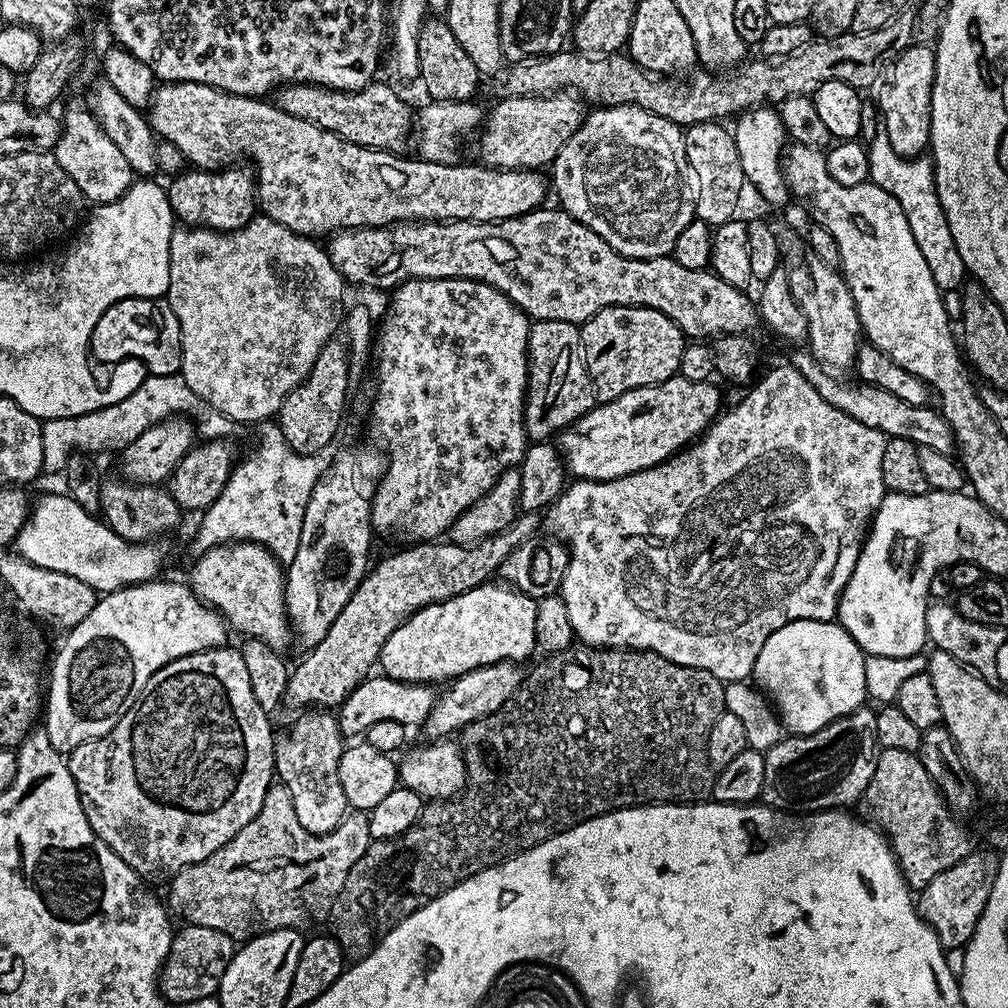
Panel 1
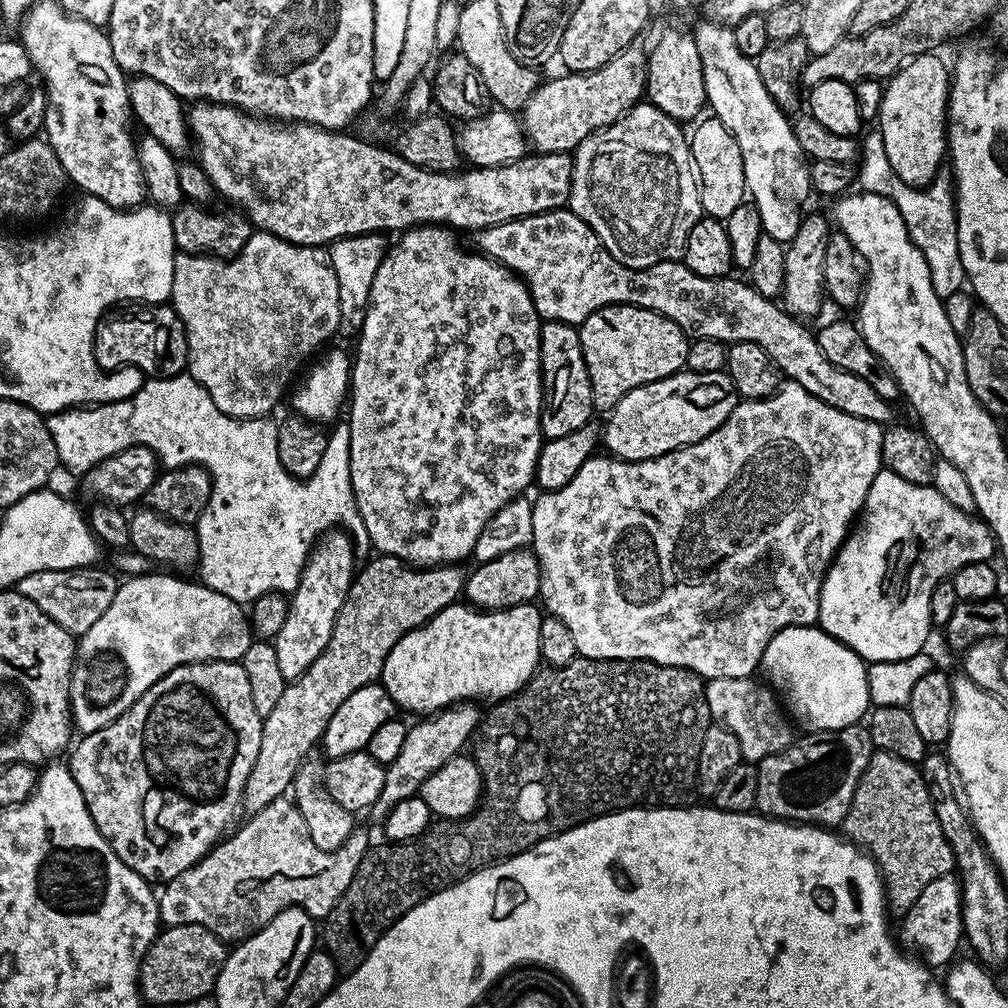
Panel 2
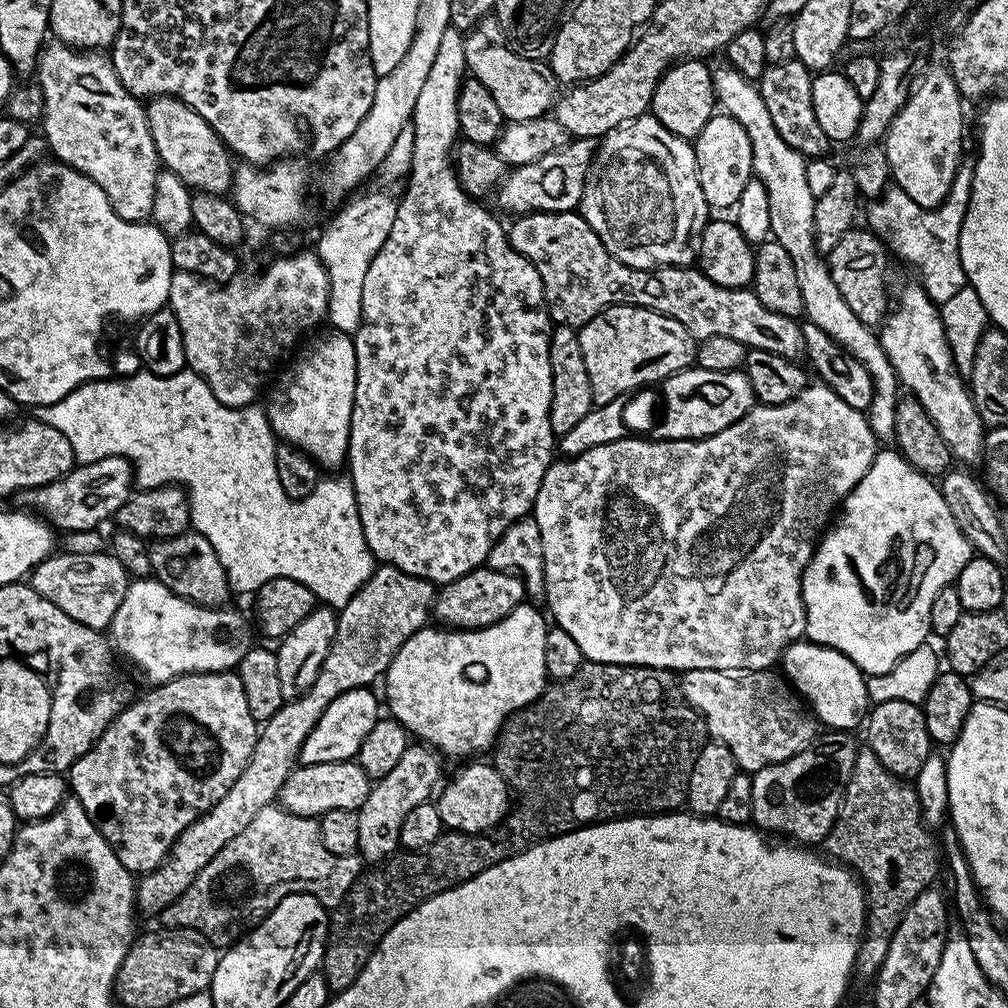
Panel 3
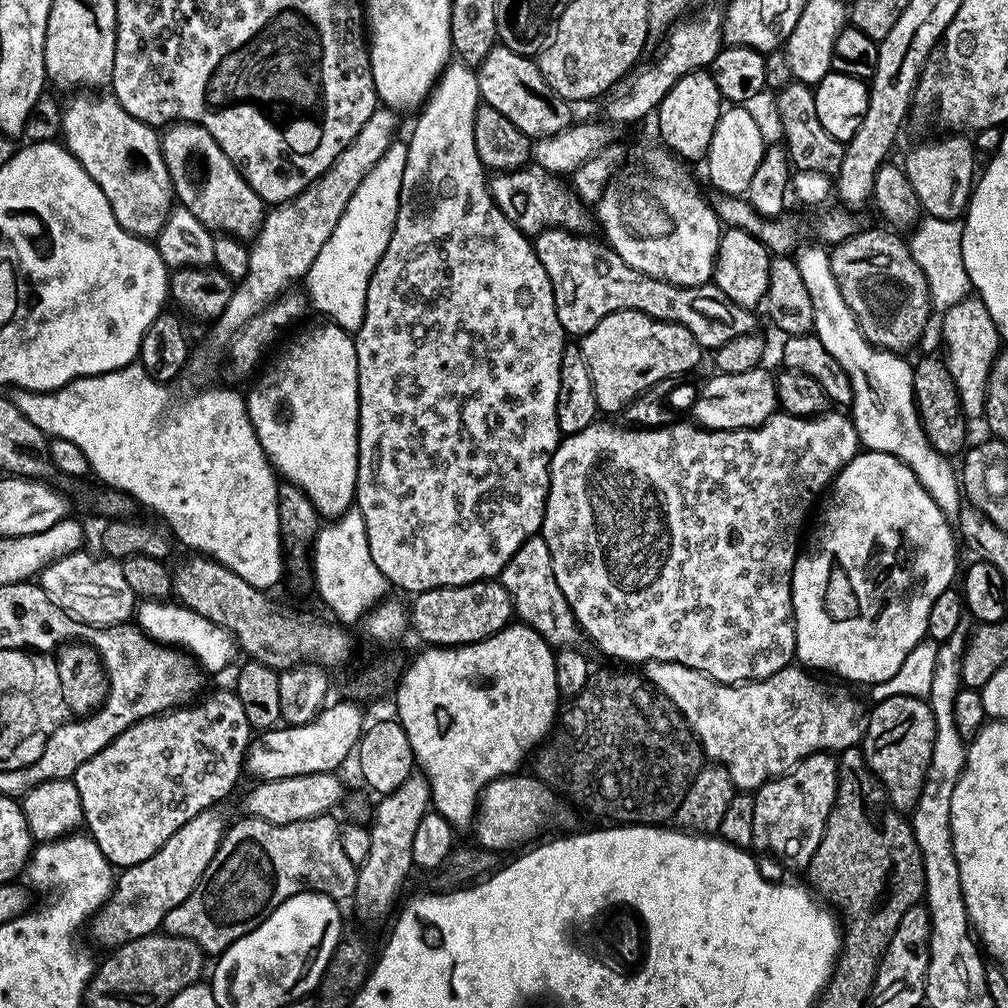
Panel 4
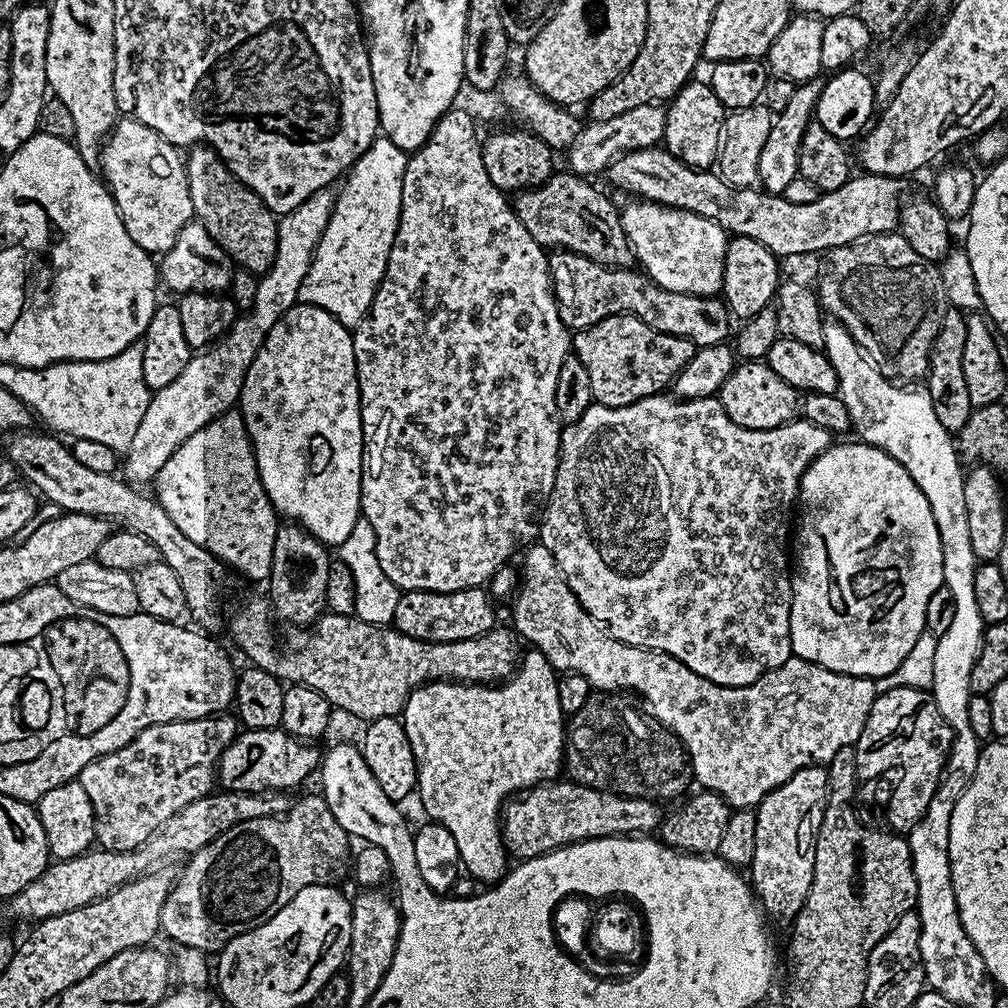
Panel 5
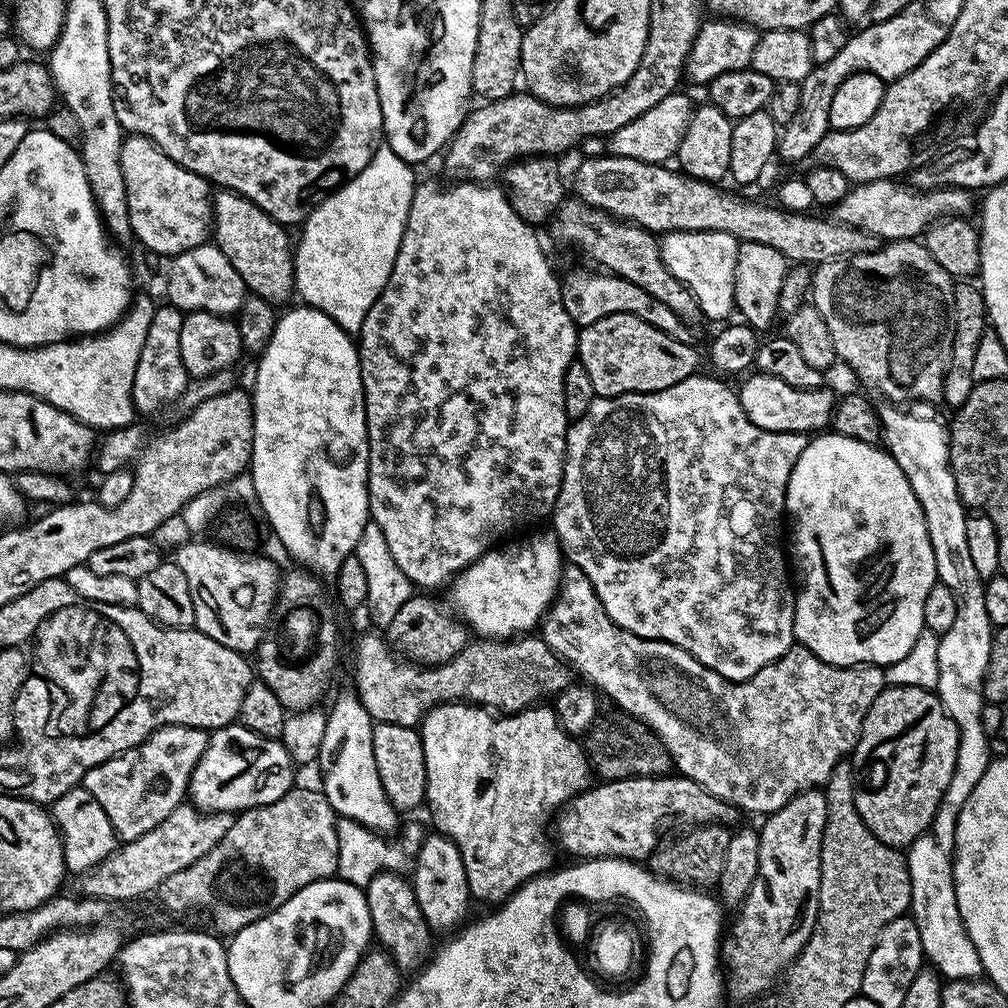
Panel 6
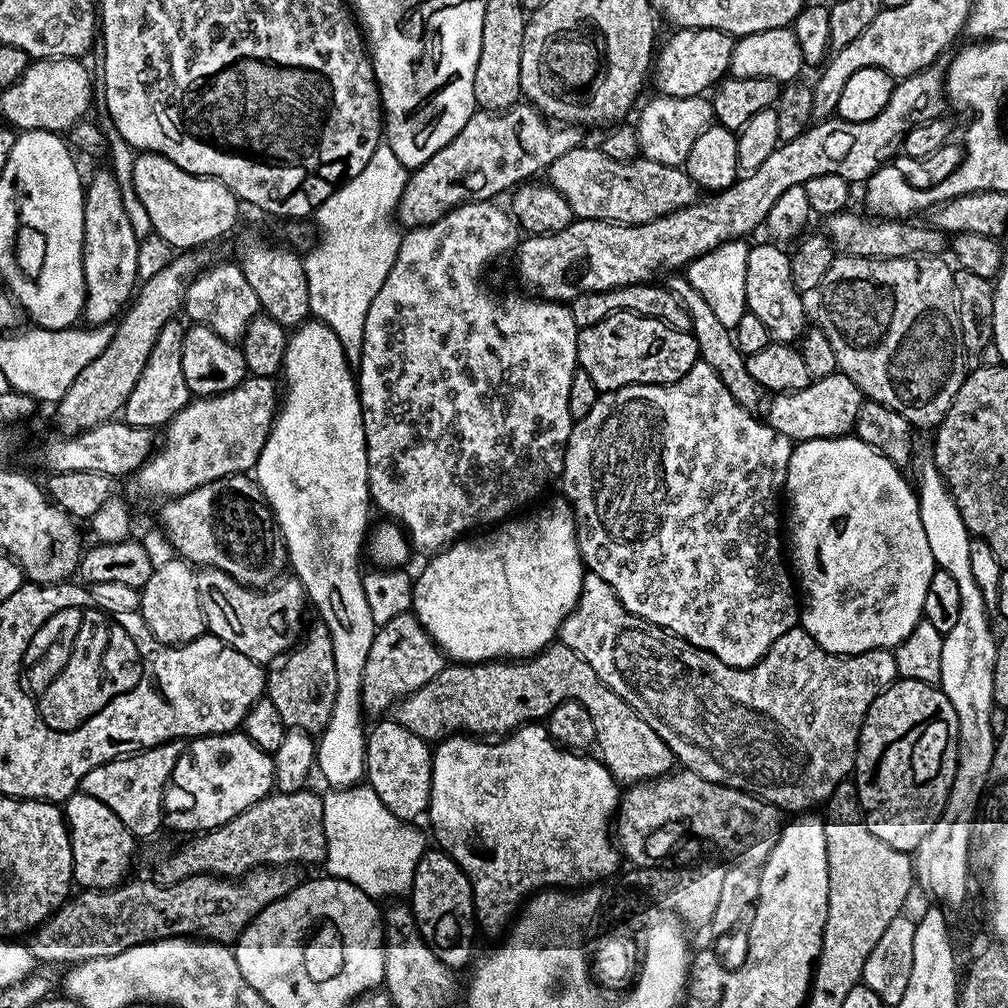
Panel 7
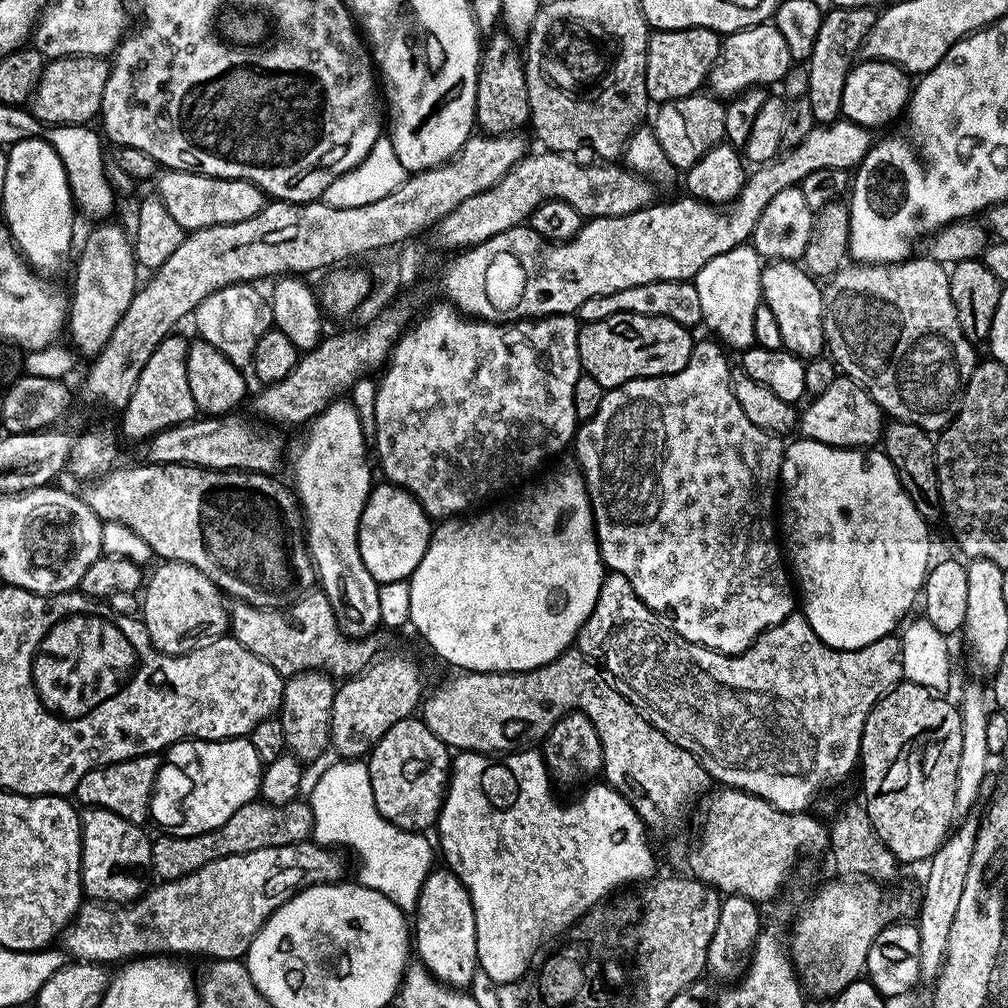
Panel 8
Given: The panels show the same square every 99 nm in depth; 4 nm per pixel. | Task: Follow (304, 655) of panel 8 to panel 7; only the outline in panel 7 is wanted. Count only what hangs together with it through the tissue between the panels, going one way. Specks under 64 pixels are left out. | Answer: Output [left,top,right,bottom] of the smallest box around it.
[196,567,306,665]

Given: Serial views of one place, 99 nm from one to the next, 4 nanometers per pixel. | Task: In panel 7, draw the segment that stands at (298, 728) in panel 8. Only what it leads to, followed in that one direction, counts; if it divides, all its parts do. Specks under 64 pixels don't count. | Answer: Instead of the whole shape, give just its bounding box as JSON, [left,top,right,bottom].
[266,622,338,734]

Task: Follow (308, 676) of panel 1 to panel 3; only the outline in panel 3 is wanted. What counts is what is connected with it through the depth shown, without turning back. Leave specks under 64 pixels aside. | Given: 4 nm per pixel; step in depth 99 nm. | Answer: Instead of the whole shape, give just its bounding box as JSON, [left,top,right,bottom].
[136,564,437,914]

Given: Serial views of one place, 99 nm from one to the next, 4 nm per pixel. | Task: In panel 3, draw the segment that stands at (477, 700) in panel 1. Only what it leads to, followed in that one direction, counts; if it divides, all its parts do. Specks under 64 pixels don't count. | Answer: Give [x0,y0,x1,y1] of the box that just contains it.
[356,742,442,866]

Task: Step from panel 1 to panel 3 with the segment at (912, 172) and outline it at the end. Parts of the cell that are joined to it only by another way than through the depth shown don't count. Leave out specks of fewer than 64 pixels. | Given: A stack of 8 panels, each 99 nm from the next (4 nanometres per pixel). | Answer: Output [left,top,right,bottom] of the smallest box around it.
[865,150,979,306]

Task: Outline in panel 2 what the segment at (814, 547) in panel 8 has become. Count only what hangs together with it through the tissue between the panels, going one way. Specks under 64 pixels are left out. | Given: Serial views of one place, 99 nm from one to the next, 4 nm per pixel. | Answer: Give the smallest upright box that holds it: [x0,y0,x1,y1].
[818,467,997,662]

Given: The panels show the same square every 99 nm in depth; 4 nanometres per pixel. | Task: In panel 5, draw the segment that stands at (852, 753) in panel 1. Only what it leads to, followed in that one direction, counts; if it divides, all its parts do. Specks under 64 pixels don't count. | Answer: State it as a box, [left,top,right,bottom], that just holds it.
[750,766,828,922]

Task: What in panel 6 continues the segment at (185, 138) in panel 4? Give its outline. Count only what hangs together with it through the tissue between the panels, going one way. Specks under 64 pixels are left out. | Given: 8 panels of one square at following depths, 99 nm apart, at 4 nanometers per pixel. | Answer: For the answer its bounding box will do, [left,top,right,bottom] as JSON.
[210,190,296,306]

